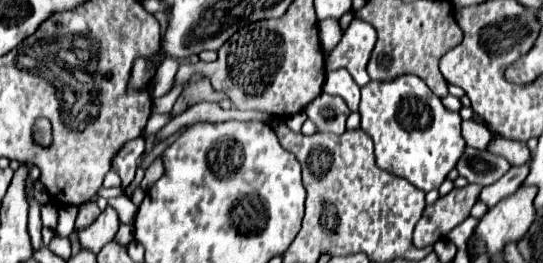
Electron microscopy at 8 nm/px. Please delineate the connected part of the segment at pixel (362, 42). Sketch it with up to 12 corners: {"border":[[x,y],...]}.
{"border":[[352,19],[342,41],[326,59],[326,69],[344,67],[362,87],[374,27]]}

